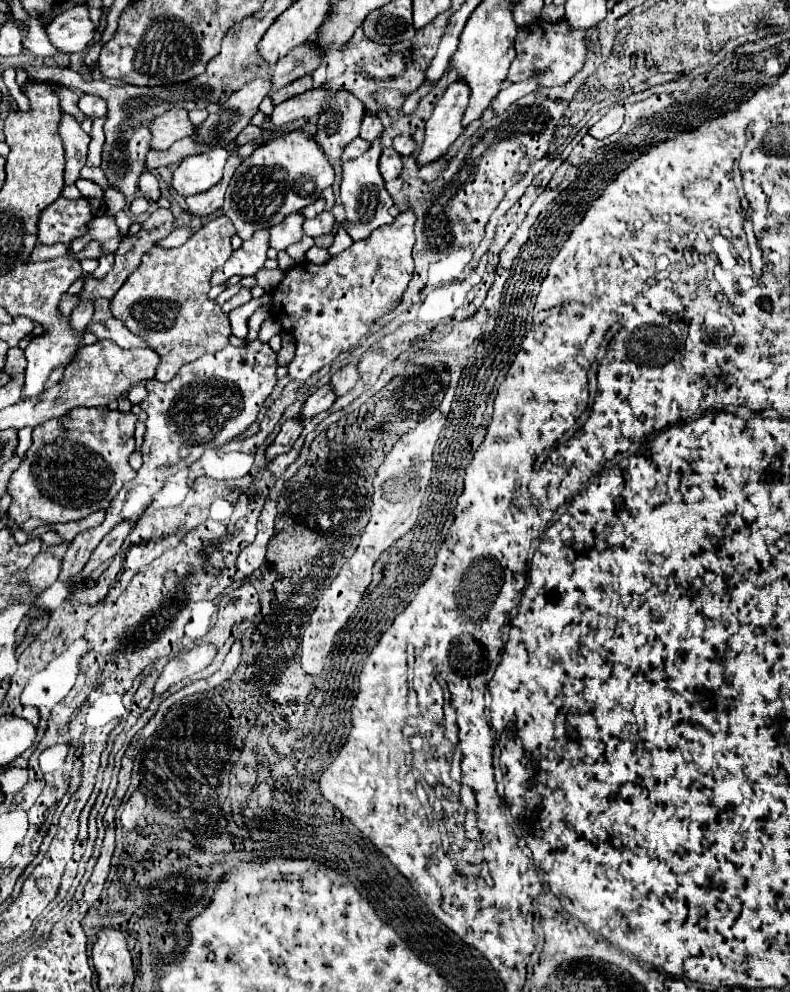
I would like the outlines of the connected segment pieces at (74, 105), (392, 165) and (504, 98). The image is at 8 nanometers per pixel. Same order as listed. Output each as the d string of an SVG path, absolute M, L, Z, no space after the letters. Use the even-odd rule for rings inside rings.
M56 85L56 87L54 87L54 93L58 95L60 105L62 105L62 109L64 109L66 113L74 115L78 121L84 121L84 115L80 115L80 109L78 109L78 95L76 95L72 89L62 87L62 85Z
M384 147L380 155L380 173L384 181L392 181L402 173L402 155L396 153L392 147Z
M532 75L528 81L522 81L522 83L504 83L490 107L496 111L496 115L504 113L516 99L520 99L520 97L532 93L534 89L538 89L538 81L540 81L540 77Z

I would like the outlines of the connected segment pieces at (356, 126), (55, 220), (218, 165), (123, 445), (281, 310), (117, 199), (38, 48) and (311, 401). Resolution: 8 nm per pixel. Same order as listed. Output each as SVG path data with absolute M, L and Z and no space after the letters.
M338 91L338 93L332 93L332 97L328 101L324 101L324 113L320 115L318 119L318 129L316 129L316 135L314 135L314 141L320 145L320 149L324 151L324 155L328 157L328 161L332 165L336 165L344 153L344 147L354 139L358 137L358 131L360 131L360 123L362 123L362 117L364 117L364 107L362 103L348 95L346 91Z
M58 197L40 215L38 241L44 245L64 243L66 247L70 247L74 239L88 233L88 223L92 219L94 215L88 199Z
M210 149L200 155L186 157L174 171L172 187L182 197L208 191L222 179L226 157L228 157L226 149Z
M80 407L64 421L46 421L34 427L34 443L8 483L8 495L12 497L8 515L18 525L30 517L56 525L106 511L120 487L136 477L136 471L128 465L128 457L134 451L134 425L134 413Z
M404 211L396 217L392 225L382 225L370 237L362 241L354 241L352 247L330 257L324 265L314 265L310 261L302 261L286 271L284 279L274 289L274 315L282 323L282 327L294 335L296 339L296 355L288 363L290 381L308 381L316 371L330 365L340 353L354 349L362 337L372 333L374 323L396 309L400 303L410 279L412 279L412 247L414 247L414 213Z
M108 185L108 189L106 189L106 207L108 207L108 211L112 215L116 215L122 207L126 207L124 193L118 187L114 187L114 185Z
M28 17L26 25L28 25L28 35L24 37L22 43L28 51L32 51L36 57L56 57L56 55L60 55L60 51L50 45L46 33L40 29L40 25L36 25L36 21L32 21Z
M324 385L324 387L316 389L316 391L306 399L306 403L304 403L304 407L302 407L302 411L300 411L298 419L300 419L302 423L310 421L310 419L312 419L312 417L316 417L318 413L328 411L328 409L332 407L332 403L334 403L334 401L336 401L336 395L330 391L330 387L328 387L328 385Z

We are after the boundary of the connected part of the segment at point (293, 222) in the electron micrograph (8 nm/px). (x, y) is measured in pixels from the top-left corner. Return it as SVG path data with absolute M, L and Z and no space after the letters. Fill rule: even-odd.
M292 213L292 217L284 219L280 225L274 225L270 229L270 247L280 251L280 249L288 249L290 245L298 243L304 235L302 223L304 223L304 215Z

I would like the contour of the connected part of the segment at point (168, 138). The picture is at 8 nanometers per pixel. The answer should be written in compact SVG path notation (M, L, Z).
M172 109L152 121L152 149L168 149L172 143L190 137L192 133L194 125L188 119L188 111Z

